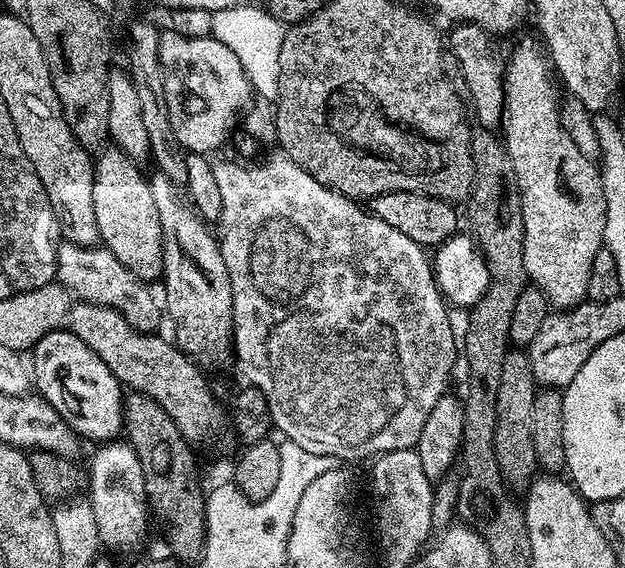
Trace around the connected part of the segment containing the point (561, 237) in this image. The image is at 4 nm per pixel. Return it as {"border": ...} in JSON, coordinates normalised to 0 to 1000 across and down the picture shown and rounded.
{"border":[[[830,74],[819,85],[818,97],[814,93],[810,97],[805,127],[802,243],[824,298],[824,322],[830,327],[834,373],[840,387],[840,479],[848,502],[858,504],[872,519],[877,540],[888,546],[914,546],[918,539],[928,539],[930,533],[941,530],[942,477],[955,444],[966,438],[965,310],[960,294],[936,282],[923,254],[910,246],[910,232],[904,232],[894,202],[898,171],[894,173],[896,160],[885,136],[885,118],[877,97],[861,79],[858,81],[850,74]]]}

